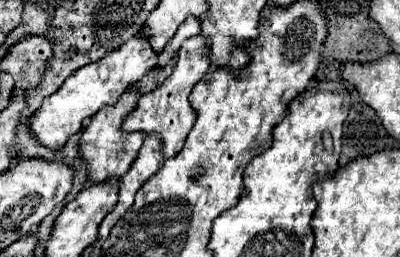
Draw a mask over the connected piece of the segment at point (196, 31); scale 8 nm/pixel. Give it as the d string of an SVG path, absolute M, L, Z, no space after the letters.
M188 19L184 25L180 25L180 29L176 31L176 35L172 37L172 41L164 47L164 51L158 55L158 65L164 65L164 61L168 61L168 57L172 57L174 51L180 49L180 45L194 37L194 35L200 35L200 23L196 19Z

